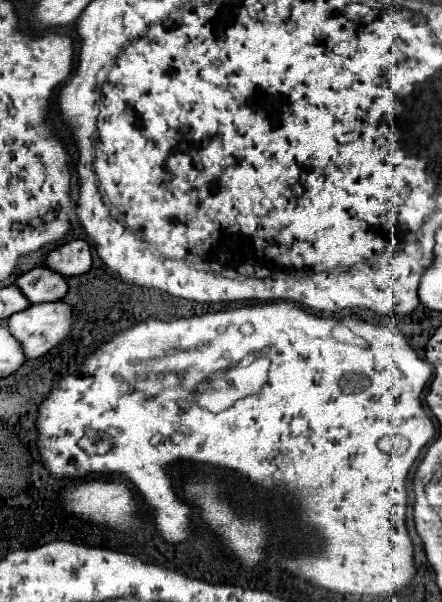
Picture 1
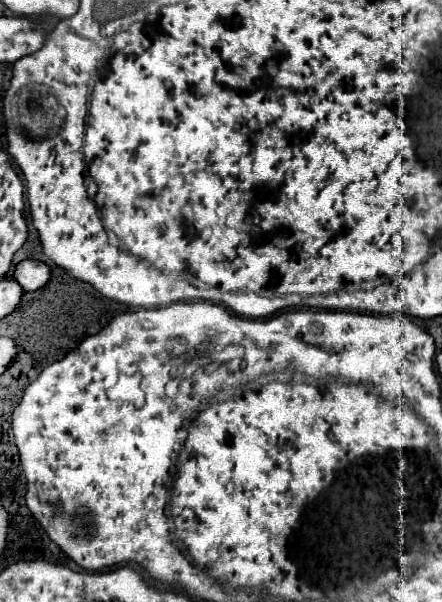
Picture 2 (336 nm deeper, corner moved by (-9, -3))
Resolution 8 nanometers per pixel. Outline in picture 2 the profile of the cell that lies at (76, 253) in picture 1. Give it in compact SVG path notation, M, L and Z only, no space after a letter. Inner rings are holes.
M34 259L20 261L14 273L14 279L20 281L24 291L36 291L44 287L48 283L48 277L52 277L52 269L46 263L34 261Z

